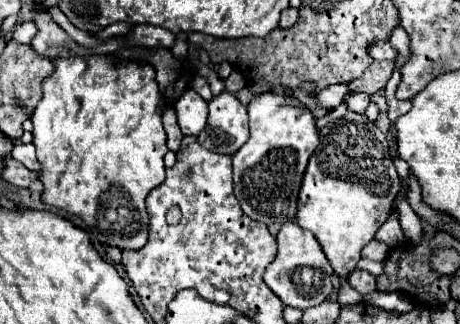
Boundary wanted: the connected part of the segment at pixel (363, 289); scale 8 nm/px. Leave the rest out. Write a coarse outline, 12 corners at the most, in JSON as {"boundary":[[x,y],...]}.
{"boundary":[[356,269],[350,285],[368,295],[376,289],[376,277]]}

